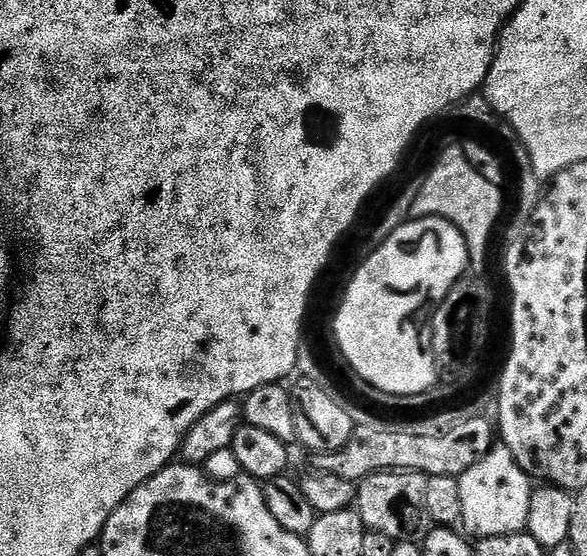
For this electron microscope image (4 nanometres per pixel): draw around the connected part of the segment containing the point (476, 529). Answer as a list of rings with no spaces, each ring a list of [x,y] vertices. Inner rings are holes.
[[[494,444],[493,448],[483,455],[483,459],[475,463],[475,467],[461,473],[457,482],[459,503],[463,503],[461,525],[470,538],[511,535],[528,530],[529,507],[534,486],[529,474],[523,471],[523,467],[519,467],[519,463],[515,463],[515,455],[511,455],[505,445]]]

